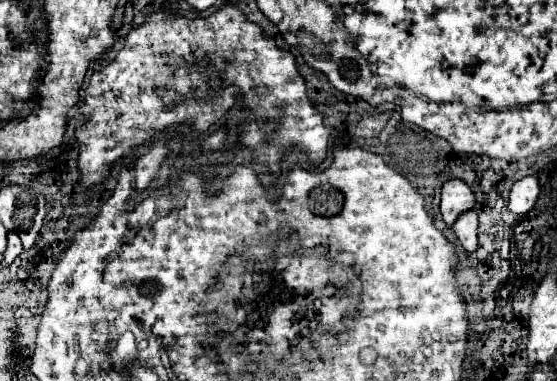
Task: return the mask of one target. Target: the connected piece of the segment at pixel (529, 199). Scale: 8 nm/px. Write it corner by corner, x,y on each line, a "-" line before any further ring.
524,177
524,179
520,179
512,185
510,199
508,199
508,209
514,215
524,215
534,207
538,195
540,195
538,179
536,177

